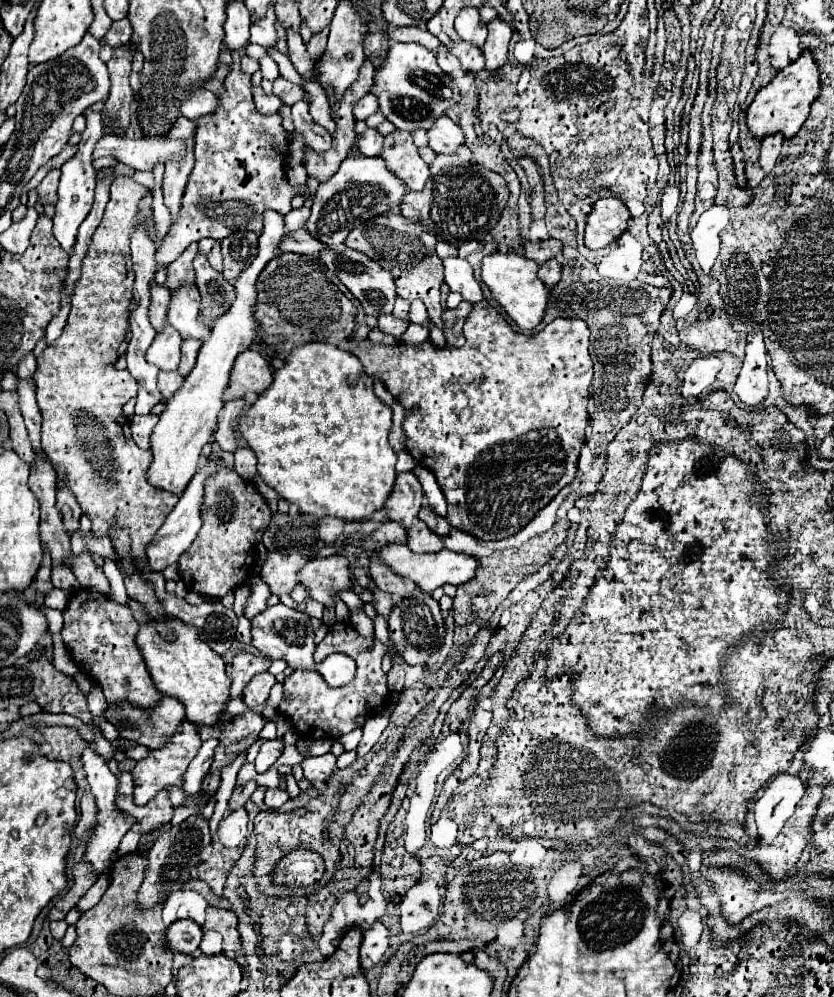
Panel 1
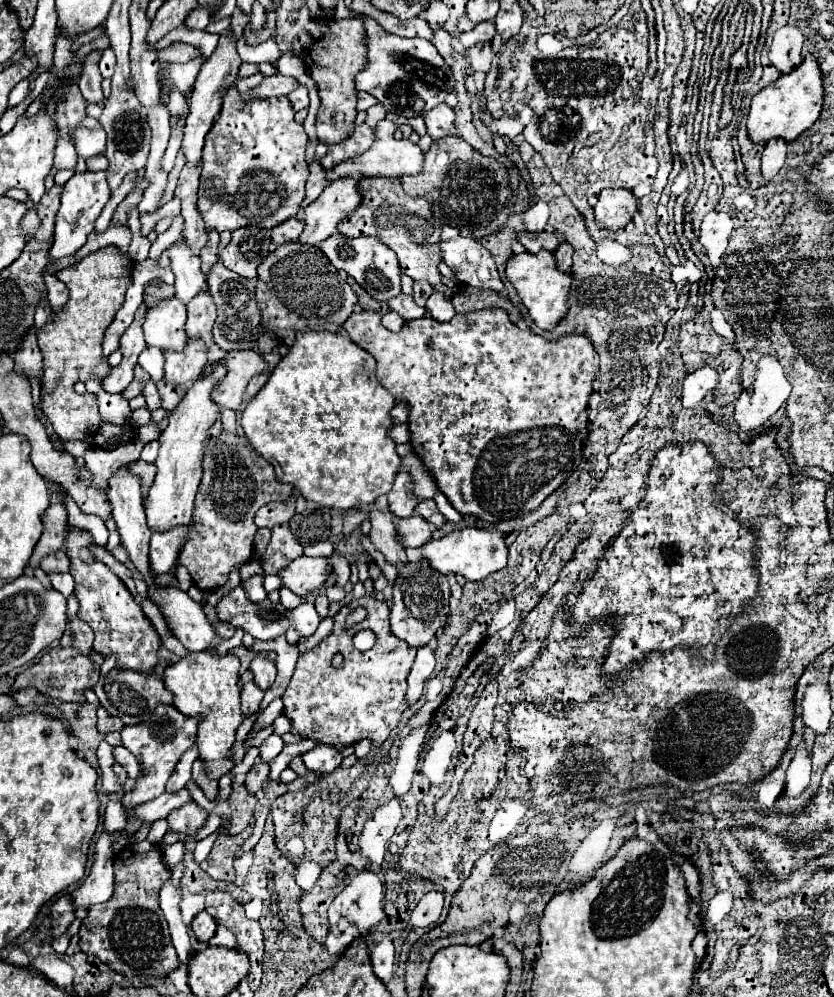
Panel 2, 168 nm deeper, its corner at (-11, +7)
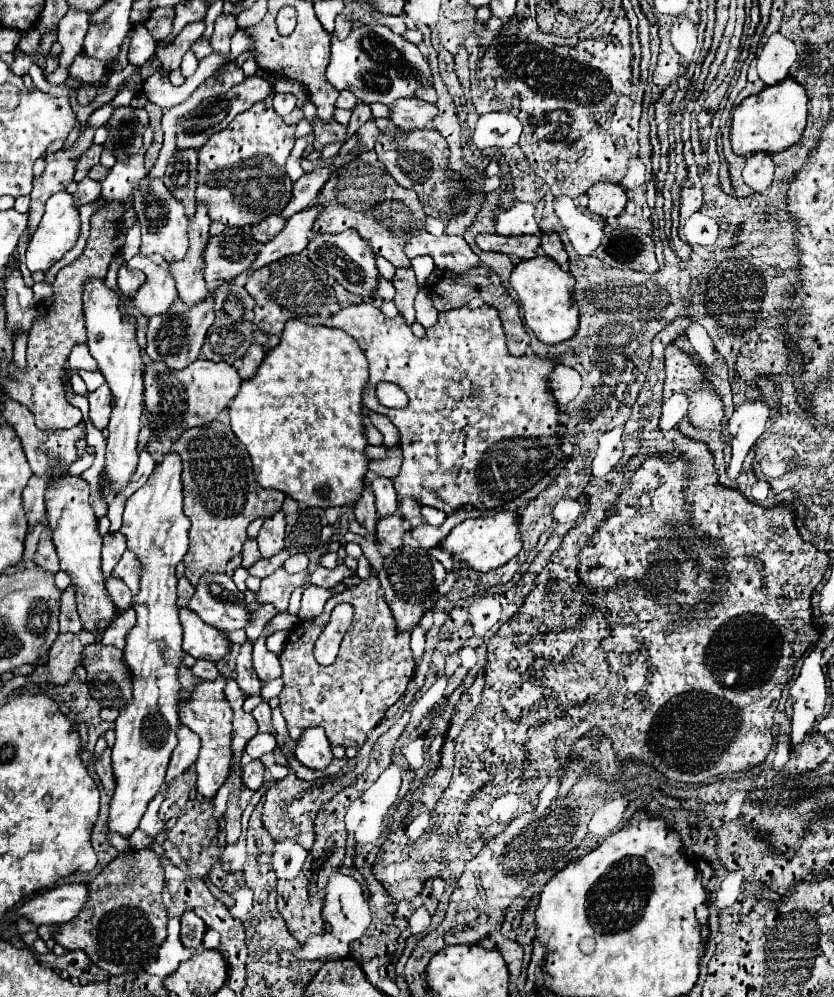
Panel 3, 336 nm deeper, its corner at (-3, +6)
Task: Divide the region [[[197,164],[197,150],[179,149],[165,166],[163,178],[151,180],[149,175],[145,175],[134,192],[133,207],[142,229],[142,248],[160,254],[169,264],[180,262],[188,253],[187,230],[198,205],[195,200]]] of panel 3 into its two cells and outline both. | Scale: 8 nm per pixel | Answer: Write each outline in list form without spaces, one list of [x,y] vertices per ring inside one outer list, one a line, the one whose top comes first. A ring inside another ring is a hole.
[[[193,148],[179,149],[165,166],[161,181],[177,201],[184,205],[187,220],[193,220],[197,208],[195,200],[198,152]]]
[[[145,175],[144,180],[135,189],[133,207],[142,229],[142,248],[160,254],[169,264],[180,262],[188,253],[189,247],[189,220],[185,216],[184,205],[172,196],[161,179],[151,180],[149,175]]]

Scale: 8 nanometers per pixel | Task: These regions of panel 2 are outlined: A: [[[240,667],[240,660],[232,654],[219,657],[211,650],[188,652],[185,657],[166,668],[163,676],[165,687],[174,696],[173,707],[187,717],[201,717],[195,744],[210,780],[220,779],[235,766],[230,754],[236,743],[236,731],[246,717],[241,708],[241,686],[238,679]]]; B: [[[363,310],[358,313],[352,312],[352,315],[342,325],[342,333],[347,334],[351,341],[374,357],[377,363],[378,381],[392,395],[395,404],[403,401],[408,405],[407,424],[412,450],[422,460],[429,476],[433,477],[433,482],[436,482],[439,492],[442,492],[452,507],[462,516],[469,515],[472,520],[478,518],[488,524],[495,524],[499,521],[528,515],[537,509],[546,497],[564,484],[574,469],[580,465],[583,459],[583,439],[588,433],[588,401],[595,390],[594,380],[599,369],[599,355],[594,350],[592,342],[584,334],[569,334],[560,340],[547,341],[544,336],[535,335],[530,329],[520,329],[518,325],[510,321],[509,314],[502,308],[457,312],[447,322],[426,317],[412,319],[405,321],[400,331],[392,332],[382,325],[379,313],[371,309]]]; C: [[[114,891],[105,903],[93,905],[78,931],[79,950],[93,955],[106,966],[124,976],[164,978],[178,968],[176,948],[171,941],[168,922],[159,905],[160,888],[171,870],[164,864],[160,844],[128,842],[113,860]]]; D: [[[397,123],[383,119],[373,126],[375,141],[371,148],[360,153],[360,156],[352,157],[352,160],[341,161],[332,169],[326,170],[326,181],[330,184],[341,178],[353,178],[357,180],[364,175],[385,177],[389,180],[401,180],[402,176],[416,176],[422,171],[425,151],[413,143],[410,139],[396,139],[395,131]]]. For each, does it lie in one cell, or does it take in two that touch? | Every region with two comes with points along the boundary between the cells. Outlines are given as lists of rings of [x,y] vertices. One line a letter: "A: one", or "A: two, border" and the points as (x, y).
A: one
B: one
C: one
D: one

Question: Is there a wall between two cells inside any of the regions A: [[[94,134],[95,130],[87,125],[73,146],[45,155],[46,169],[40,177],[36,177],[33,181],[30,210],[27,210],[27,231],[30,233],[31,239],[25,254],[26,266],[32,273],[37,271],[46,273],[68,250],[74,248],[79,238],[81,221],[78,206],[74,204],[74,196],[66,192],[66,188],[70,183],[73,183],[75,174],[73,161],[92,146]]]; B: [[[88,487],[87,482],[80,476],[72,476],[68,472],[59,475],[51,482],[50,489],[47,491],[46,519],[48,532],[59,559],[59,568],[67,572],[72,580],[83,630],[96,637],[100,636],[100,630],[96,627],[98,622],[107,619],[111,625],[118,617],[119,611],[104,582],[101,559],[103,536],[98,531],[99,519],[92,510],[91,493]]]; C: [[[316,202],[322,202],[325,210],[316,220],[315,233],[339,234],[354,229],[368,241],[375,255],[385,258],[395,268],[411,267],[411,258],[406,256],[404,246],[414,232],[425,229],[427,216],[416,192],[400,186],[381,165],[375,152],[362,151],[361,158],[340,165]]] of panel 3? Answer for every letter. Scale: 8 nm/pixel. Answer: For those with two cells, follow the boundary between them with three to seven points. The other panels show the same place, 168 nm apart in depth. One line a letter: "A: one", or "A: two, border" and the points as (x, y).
A: two, border (65, 190), (57, 191), (45, 202), (43, 213), (31, 237)
B: one
C: one

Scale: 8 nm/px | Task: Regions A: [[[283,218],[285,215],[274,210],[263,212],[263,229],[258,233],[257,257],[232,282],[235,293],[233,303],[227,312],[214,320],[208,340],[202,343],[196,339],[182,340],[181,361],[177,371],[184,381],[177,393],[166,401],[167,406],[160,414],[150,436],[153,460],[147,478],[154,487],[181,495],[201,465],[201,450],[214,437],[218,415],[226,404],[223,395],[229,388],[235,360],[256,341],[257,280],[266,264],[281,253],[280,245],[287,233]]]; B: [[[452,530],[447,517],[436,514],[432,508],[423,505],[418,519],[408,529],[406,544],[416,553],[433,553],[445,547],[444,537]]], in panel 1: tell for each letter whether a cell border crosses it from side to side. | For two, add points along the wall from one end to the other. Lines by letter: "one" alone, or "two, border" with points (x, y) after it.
A: two, border (202, 343), (197, 350), (193, 367), (184, 379)
B: two, border (418, 519), (434, 533), (443, 537)

